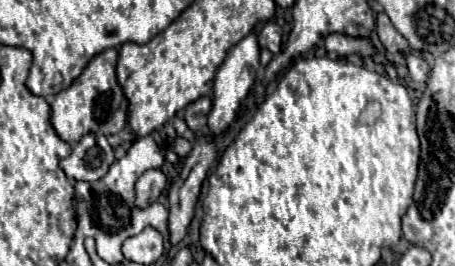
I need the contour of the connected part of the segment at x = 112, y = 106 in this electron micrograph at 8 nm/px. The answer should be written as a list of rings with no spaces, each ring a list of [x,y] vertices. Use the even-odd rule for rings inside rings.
[[[109,48],[101,54],[97,54],[87,64],[83,74],[67,90],[63,90],[55,96],[55,100],[51,104],[51,124],[57,130],[57,134],[71,146],[75,146],[75,142],[79,142],[81,136],[85,136],[87,132],[111,136],[111,134],[117,134],[123,128],[127,128],[129,104],[117,82],[115,66],[117,66],[117,50]]]

